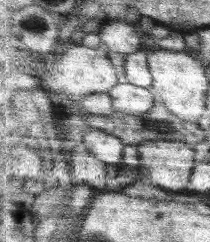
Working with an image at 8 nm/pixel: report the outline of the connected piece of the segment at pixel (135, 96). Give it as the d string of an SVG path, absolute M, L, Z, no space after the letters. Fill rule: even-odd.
M125 80L117 84L110 94L114 99L114 109L117 112L133 115L149 113L158 102L150 88L146 88Z

